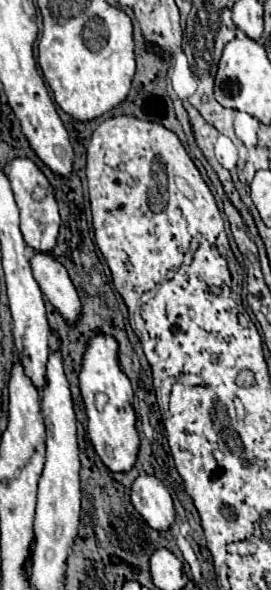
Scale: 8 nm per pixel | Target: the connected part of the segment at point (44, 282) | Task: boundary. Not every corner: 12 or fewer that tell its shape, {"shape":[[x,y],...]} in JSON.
{"shape":[[33,251],[43,295],[69,323],[81,313],[77,289],[53,253]]}

